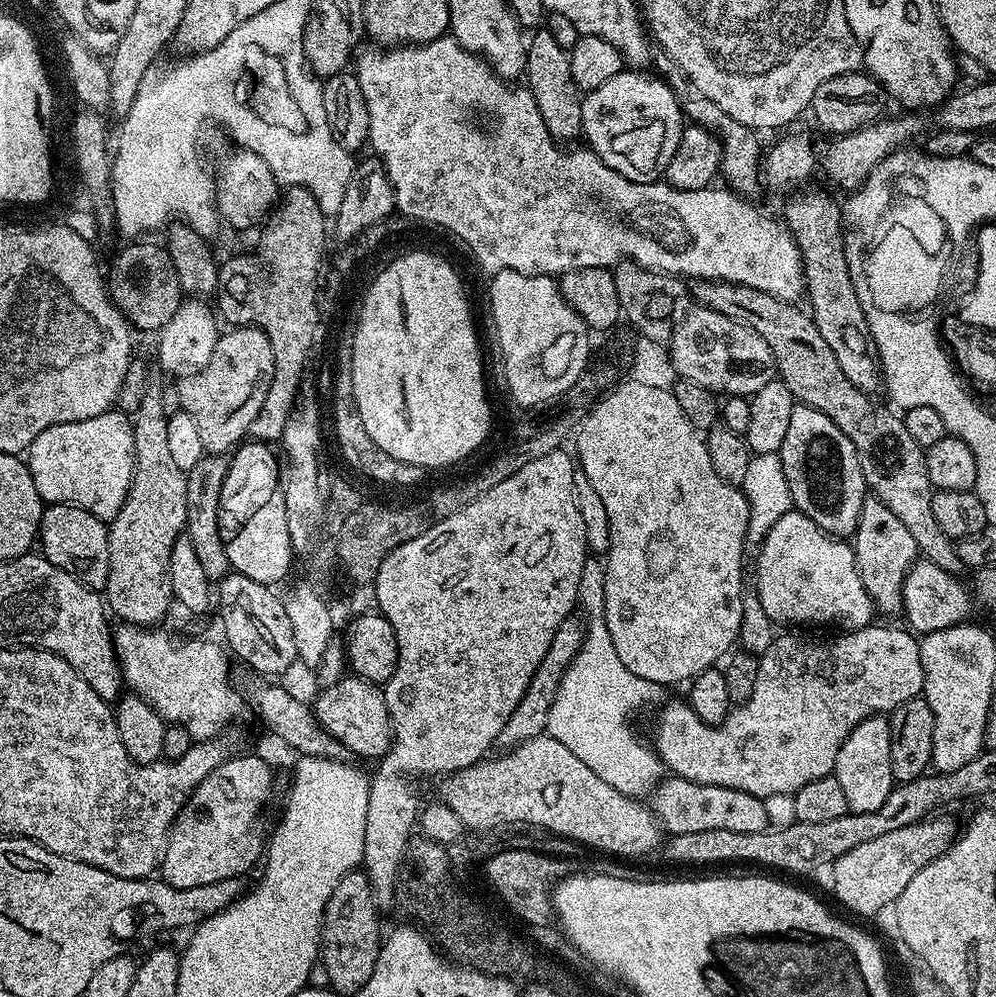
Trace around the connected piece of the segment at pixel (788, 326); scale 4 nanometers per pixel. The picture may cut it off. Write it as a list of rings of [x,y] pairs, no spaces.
[[[699,281],[693,288],[693,297],[699,303],[726,314],[747,328],[753,328],[759,336],[766,338],[766,344],[776,358],[779,379],[790,390],[793,401],[826,414],[826,418],[830,418],[830,422],[834,422],[834,426],[838,426],[838,430],[854,442],[867,491],[890,506],[893,514],[902,521],[902,526],[910,530],[917,553],[942,570],[963,573],[966,567],[959,557],[957,541],[949,538],[934,519],[934,489],[926,474],[925,449],[910,438],[903,419],[891,407],[883,408],[878,401],[872,400],[876,398],[846,378],[842,366],[838,366],[838,358],[834,358],[834,350],[830,350],[830,346],[826,346],[826,338],[818,334],[811,315],[803,307],[796,308],[800,306],[795,303],[776,299],[752,287]]]

